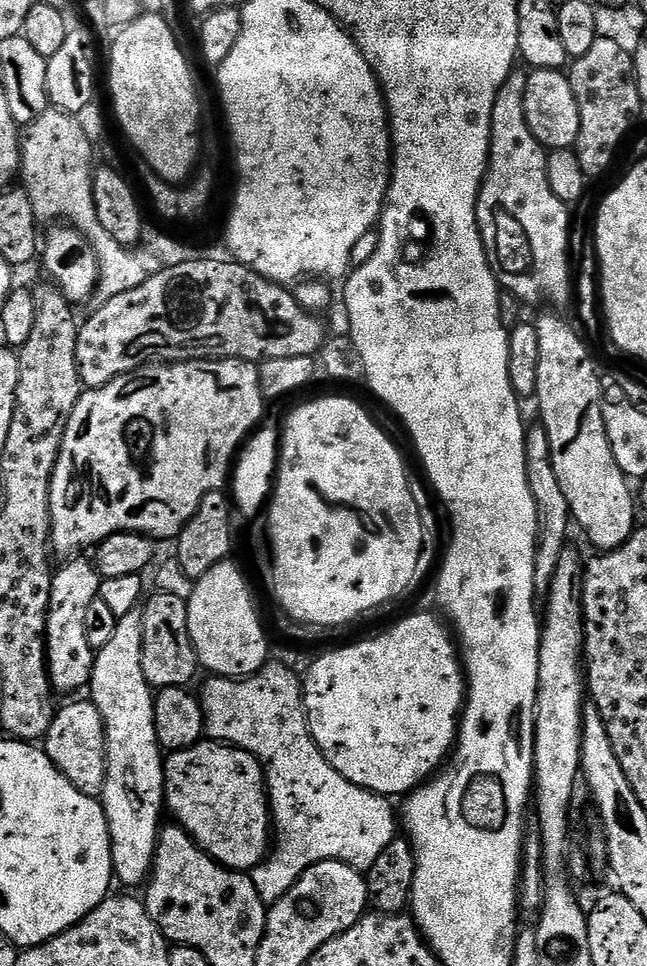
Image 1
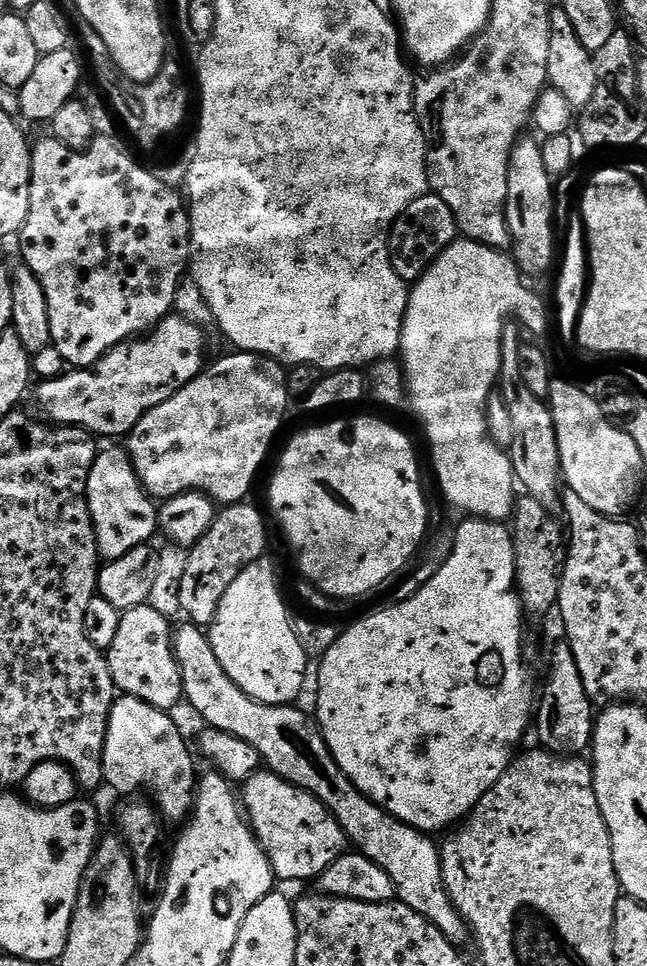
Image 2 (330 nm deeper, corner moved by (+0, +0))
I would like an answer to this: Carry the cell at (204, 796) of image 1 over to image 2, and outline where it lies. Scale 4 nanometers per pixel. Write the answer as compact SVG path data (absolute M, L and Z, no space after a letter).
M261 770L242 784L242 803L252 830L255 832L266 858L270 862L272 872L277 881L312 880L315 881L339 856L345 855L346 837L342 826L326 810L326 806L316 796L306 790L294 786L277 776L274 772Z

